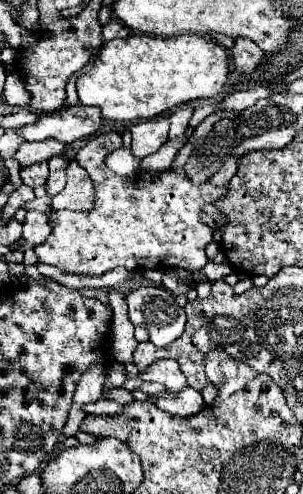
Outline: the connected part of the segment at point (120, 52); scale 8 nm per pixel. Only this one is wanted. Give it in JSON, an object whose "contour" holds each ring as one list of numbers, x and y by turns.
{"contour":[[130,34,124,40,110,40,104,44,94,68,78,78,78,96,84,106,100,108,102,118,114,122,138,122,160,116,162,112,172,110,174,106,216,96,228,80,228,54,226,50,210,38,198,34,182,34,182,36,146,36,146,34]]}

